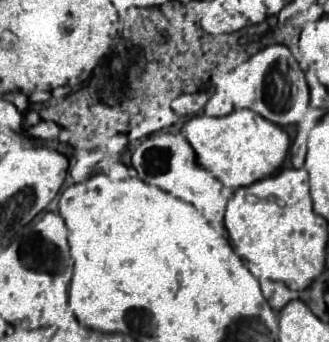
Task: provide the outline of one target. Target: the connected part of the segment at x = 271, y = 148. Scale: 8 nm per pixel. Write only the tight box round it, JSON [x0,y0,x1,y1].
[184,110,290,190]

